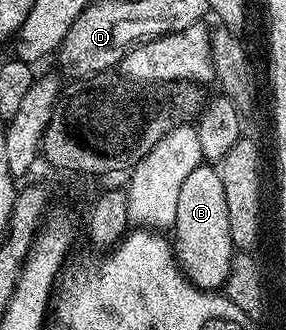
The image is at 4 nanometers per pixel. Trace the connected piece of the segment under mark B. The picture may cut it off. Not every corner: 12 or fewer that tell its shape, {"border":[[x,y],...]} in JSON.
{"border":[[203,162],[171,229],[199,288],[222,287],[235,255],[223,182]]}

